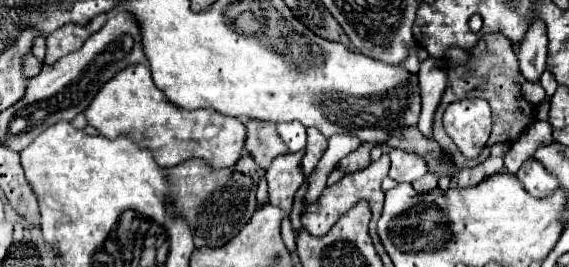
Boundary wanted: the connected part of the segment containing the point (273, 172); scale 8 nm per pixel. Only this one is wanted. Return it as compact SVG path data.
M304 150L278 156L278 158L274 158L272 166L266 172L270 204L274 204L286 212L292 210L294 196L306 180L304 172L302 172L302 156L304 156Z

